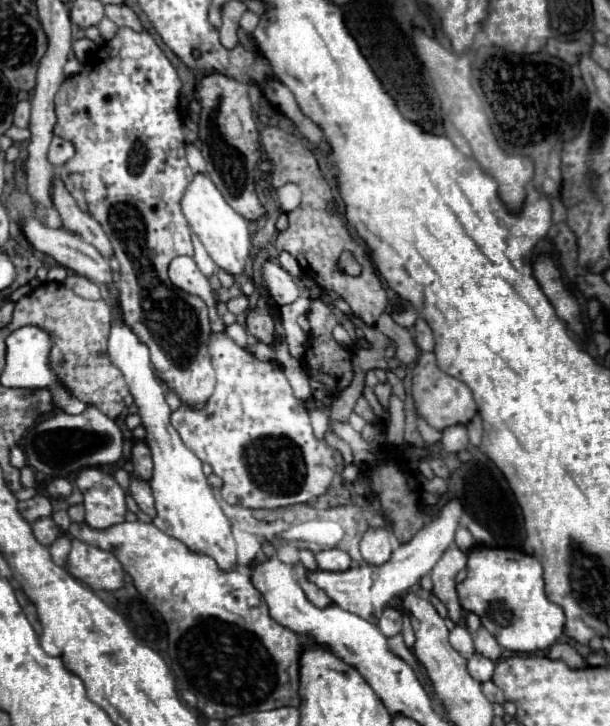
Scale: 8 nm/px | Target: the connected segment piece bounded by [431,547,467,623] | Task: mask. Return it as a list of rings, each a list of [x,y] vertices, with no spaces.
[[[453,547],[443,553],[443,557],[437,561],[437,565],[431,571],[431,579],[433,579],[431,593],[447,607],[449,619],[453,623],[459,623],[459,619],[463,615],[459,597],[455,591],[455,575],[465,567],[465,563],[467,563],[467,553]]]

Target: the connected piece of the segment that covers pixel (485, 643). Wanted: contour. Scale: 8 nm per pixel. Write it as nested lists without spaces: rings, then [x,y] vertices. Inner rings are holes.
[[[467,613],[467,629],[473,637],[475,643],[475,651],[491,661],[499,661],[501,659],[501,647],[497,645],[495,637],[481,625],[479,617],[473,613]]]

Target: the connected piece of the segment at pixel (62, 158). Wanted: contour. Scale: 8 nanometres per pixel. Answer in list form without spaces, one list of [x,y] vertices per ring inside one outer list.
[[[53,137],[49,151],[47,151],[47,159],[51,161],[51,165],[61,167],[65,161],[69,161],[69,157],[73,157],[73,153],[75,153],[75,149],[69,141],[65,141],[61,137]]]

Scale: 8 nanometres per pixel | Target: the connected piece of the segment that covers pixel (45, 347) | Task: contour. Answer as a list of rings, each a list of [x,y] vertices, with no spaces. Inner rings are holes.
[[[21,327],[9,335],[9,339],[7,339],[7,365],[5,365],[5,371],[1,375],[1,383],[5,387],[49,389],[53,393],[55,405],[71,415],[83,413],[88,407],[79,399],[69,397],[69,393],[65,393],[65,387],[57,381],[57,377],[53,377],[53,371],[49,369],[49,333],[45,333],[39,327]]]

